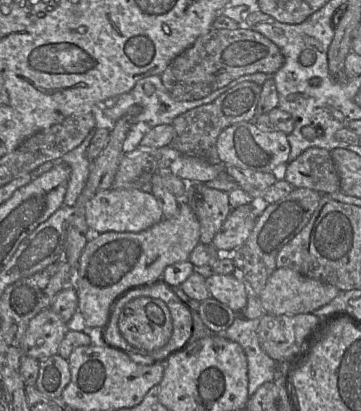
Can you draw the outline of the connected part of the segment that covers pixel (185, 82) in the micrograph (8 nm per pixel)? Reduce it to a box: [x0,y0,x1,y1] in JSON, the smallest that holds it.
[160,26,284,101]

